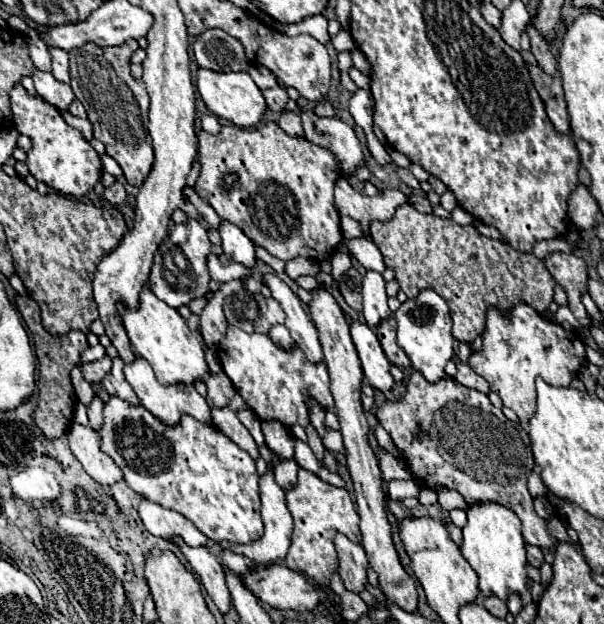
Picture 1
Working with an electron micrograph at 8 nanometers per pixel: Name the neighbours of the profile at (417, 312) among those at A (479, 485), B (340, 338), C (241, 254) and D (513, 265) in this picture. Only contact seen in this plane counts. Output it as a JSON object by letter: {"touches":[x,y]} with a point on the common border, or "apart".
{"A":{"touches":[427,380]},"B":"apart","C":"apart","D":{"touches":[445,301]}}

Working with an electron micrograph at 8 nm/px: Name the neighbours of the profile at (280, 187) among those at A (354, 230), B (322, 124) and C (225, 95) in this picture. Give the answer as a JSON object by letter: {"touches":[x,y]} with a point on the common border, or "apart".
{"A":{"touches":[340,226]},"B":{"touches":[325,149]},"C":{"touches":[245,127]}}

